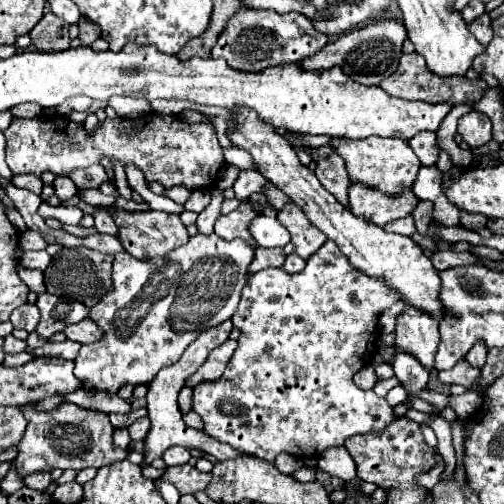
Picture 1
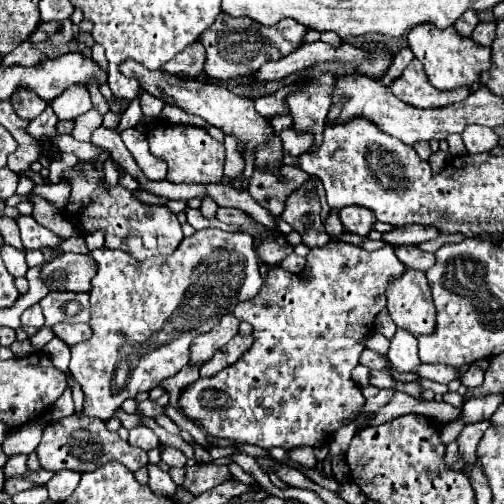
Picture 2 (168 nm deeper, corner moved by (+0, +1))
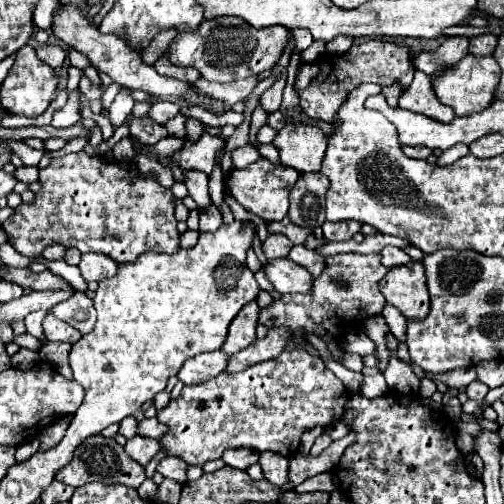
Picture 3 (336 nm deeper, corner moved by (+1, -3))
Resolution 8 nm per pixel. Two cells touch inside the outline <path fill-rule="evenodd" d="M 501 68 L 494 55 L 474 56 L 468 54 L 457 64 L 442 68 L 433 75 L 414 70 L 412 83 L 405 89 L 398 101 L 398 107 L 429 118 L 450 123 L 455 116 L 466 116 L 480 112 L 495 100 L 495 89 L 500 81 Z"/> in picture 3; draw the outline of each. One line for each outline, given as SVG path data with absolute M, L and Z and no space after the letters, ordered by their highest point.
M469 53L457 64L436 71L428 79L442 104L451 106L455 116L466 116L484 110L495 100L494 91L500 81L500 73L501 68L494 55L474 56Z
M417 69L414 70L412 83L403 89L398 107L440 120L443 123L450 123L455 117L454 109L438 100L428 75Z

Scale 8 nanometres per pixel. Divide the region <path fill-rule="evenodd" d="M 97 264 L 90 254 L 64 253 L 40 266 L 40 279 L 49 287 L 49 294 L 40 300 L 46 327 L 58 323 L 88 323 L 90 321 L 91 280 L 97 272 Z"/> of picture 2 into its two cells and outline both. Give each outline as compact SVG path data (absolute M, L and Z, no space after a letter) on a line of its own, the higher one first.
M64 253L40 266L40 279L49 291L90 292L97 267L90 254Z
M50 291L41 306L46 327L58 323L88 323L90 321L90 292Z

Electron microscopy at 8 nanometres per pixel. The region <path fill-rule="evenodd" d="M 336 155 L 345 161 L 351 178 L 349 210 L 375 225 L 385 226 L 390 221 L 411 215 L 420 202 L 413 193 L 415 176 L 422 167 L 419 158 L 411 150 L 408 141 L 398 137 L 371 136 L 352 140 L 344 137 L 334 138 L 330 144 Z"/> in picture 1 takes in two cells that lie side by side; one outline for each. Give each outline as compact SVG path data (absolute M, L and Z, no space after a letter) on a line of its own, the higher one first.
M371 136L352 140L344 137L334 138L330 144L336 155L345 161L352 184L365 183L381 189L384 193L395 194L403 187L412 188L415 176L422 167L419 158L411 150L408 141L398 137Z
M360 182L350 185L348 195L348 209L379 226L411 215L420 202L412 188L403 187L398 193L390 194Z

